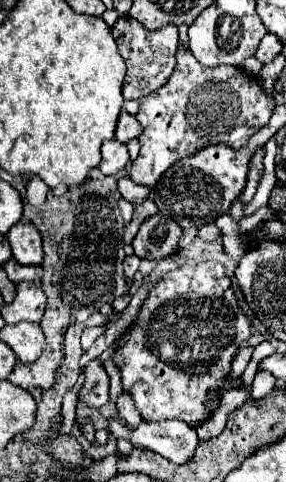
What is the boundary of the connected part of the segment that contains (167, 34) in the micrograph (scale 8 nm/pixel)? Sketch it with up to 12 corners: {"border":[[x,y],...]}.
{"border":[[121,17],[111,33],[127,63],[125,99],[165,85],[175,25],[147,31]]}

